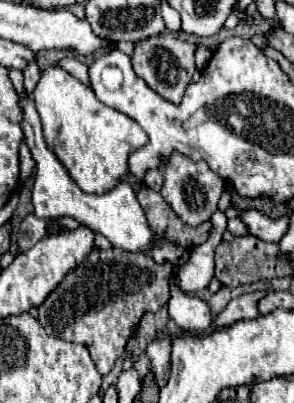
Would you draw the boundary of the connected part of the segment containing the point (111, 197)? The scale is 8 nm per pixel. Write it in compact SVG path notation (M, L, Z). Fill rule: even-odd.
M29 94L19 96L19 108L23 110L21 128L25 134L25 144L29 146L33 160L35 160L35 184L33 184L33 206L35 214L39 218L61 218L71 216L77 222L85 224L93 232L103 234L113 246L127 250L127 252L145 252L151 260L157 264L171 264L173 268L185 266L189 260L189 252L173 242L159 240L151 226L147 224L145 212L137 202L137 196L127 180L121 180L113 190L105 194L85 194L69 176L67 168L59 162L59 158L49 150L45 138L43 138L43 124L39 118L39 112L35 108L35 102Z

